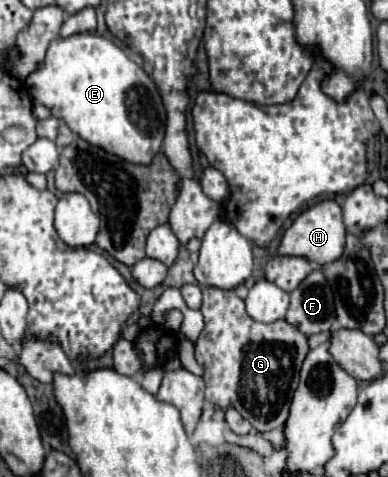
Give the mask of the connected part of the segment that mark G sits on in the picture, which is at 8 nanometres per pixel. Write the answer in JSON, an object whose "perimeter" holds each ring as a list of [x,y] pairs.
{"perimeter":[[[205,287],[201,313],[205,317],[205,329],[195,343],[195,357],[197,357],[197,363],[201,361],[205,369],[205,383],[207,383],[205,399],[221,409],[229,409],[229,407],[237,409],[261,433],[283,425],[289,417],[289,405],[299,385],[301,365],[309,353],[307,337],[297,327],[289,325],[283,319],[275,323],[253,321],[245,311],[243,299],[239,299],[233,289]]]}

